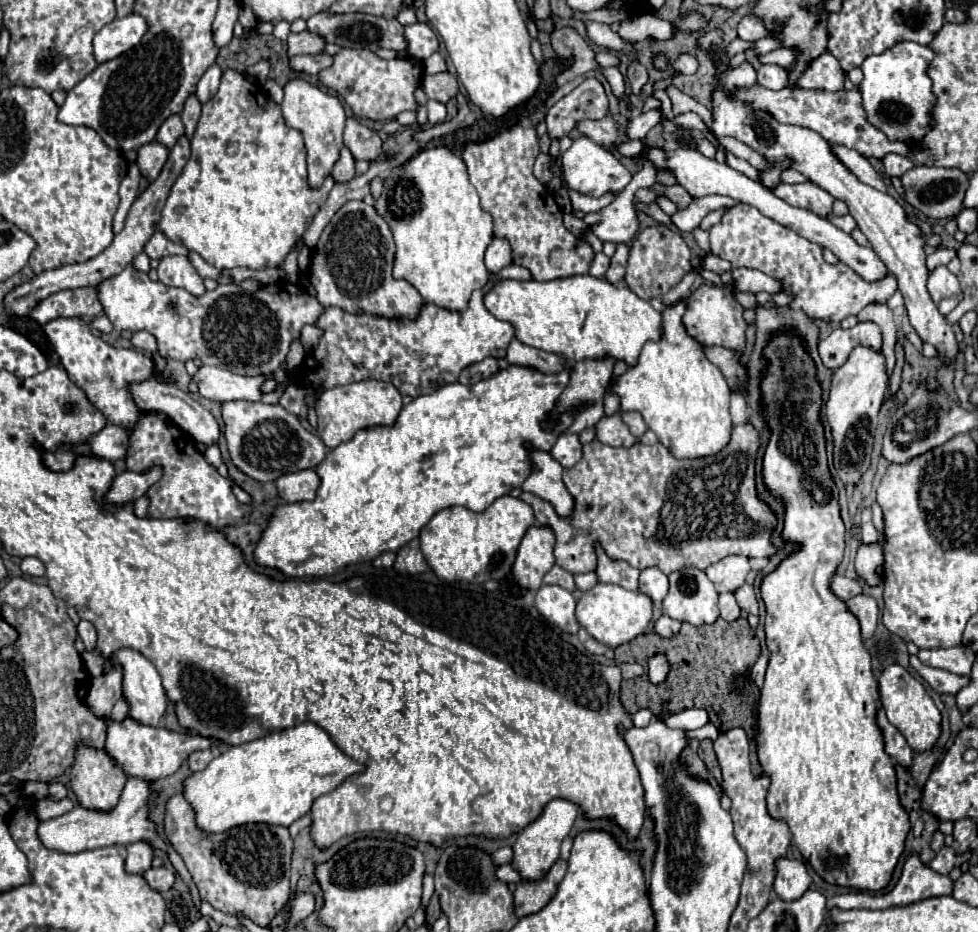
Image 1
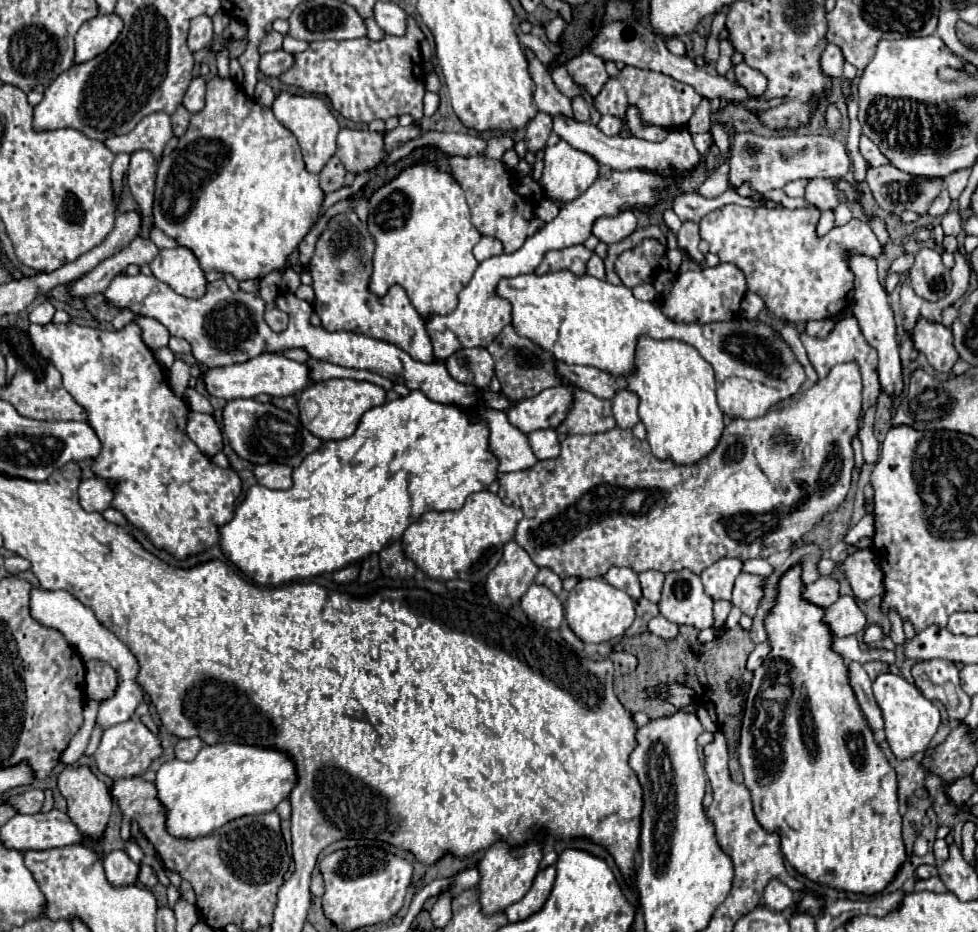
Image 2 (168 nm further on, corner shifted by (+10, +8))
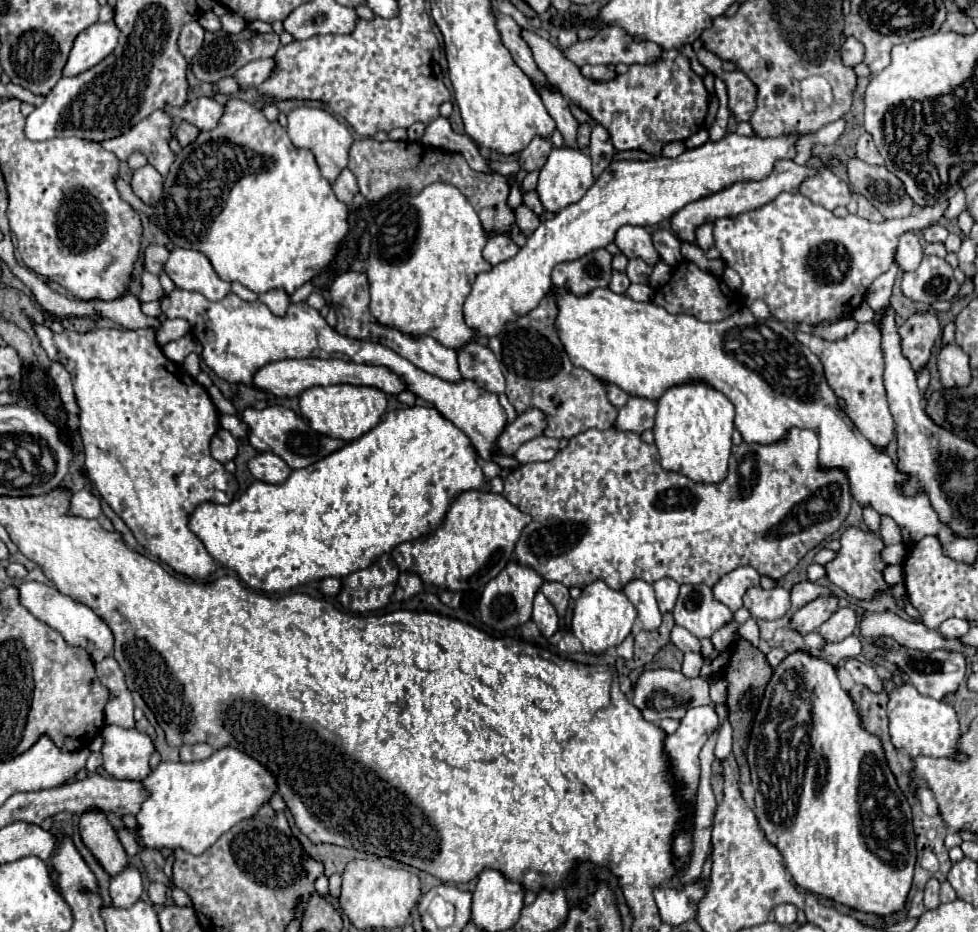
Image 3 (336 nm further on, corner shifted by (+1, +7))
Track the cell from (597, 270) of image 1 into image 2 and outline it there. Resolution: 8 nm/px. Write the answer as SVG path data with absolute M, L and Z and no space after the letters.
M592 254L590 262L588 262L588 274L594 278L600 278L600 280L606 280L606 268L604 268L604 262L598 254Z

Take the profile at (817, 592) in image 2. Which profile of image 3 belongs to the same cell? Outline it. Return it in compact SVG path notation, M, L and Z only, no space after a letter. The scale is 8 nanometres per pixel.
M829 595L829 597L817 597L811 603L807 603L805 607L801 607L793 617L791 617L791 629L807 635L811 631L817 631L821 623L825 623L835 611L837 611L837 597Z

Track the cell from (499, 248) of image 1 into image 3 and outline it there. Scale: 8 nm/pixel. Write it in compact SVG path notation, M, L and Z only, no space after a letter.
M493 235L489 237L485 249L483 249L483 257L491 263L491 265L497 265L505 259L511 259L513 255L517 255L519 247L513 243L513 239L509 239L507 235Z

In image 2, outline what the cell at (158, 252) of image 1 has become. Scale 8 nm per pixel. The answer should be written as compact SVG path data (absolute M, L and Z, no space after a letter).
M138 150L130 156L128 188L142 210L144 238L148 238L148 228L152 224L152 200L154 200L154 180L156 180L156 160L150 152Z

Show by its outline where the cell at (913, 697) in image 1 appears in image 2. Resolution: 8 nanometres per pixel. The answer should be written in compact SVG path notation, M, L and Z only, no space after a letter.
M890 672L880 674L874 680L874 696L882 710L886 740L888 740L894 756L898 760L906 760L906 758L912 758L914 754L926 752L932 736L936 734L936 730L940 726L940 710L930 700L926 700L914 684L906 682L902 676L890 674Z

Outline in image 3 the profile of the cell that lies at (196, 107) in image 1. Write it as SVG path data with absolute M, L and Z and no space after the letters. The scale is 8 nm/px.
M181 121L181 125L177 127L177 139L179 139L179 143L185 147L185 145L189 145L189 143L193 143L193 139L197 139L197 135L199 135L199 129L195 127L195 125L191 125L191 123L187 123L187 121Z

